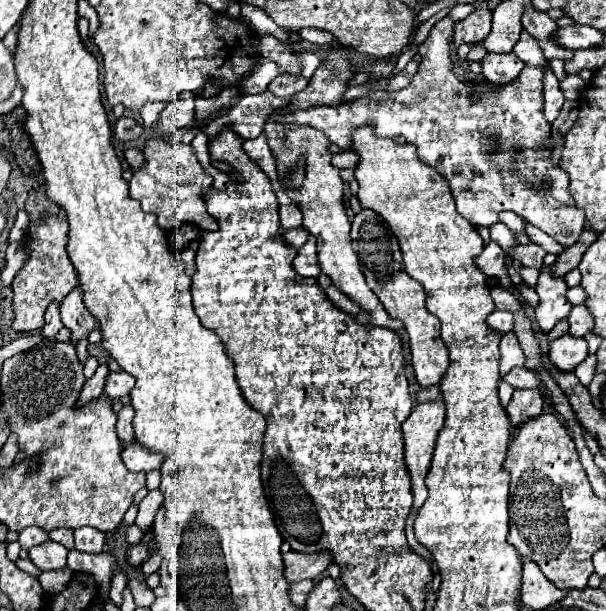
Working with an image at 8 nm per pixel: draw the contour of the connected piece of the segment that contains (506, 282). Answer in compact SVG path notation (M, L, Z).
M487 243L483 247L483 251L473 259L475 265L485 273L485 277L491 277L491 279L497 279L497 285L501 289L507 289L511 291L519 301L521 305L525 307L525 299L519 297L519 291L515 289L511 277L507 275L507 269L505 269L505 257L503 257L503 249L497 245L497 243Z

